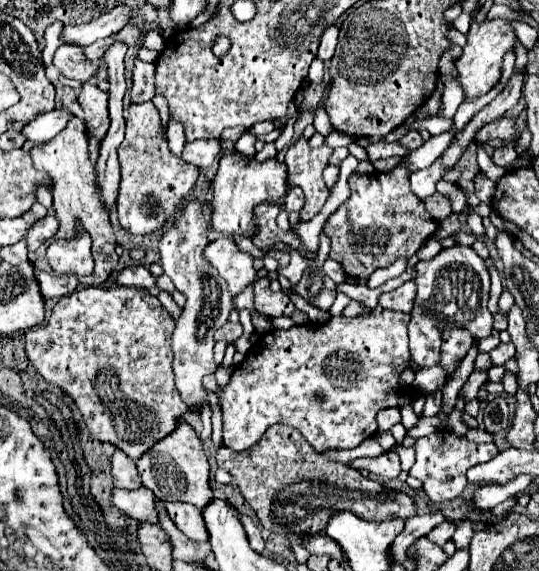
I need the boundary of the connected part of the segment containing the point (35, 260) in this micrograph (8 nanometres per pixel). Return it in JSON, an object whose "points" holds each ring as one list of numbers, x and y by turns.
{"points":[[54,238,46,241,44,245,41,245,38,248,38,251,34,251,34,253,28,253,28,259,30,259,30,263,32,263,36,269,40,269,40,271,46,271,46,273,50,273,50,265,48,265,48,259,46,259,46,249,52,241,54,241]]}

